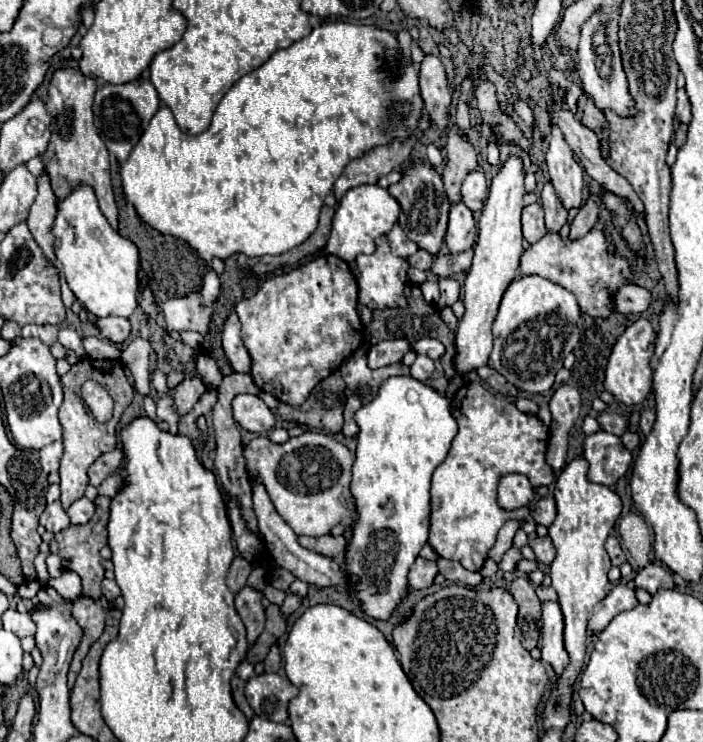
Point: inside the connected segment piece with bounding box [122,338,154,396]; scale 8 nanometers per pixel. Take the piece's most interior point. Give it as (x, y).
(136, 356)

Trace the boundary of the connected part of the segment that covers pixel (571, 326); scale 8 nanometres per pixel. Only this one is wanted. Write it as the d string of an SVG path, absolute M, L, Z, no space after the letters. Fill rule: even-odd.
M536 274L512 280L504 292L498 316L494 320L494 350L490 354L490 366L518 390L530 394L550 390L556 370L562 368L562 360L580 340L578 318L580 306L574 294L566 288ZM524 352L532 352L526 364Z

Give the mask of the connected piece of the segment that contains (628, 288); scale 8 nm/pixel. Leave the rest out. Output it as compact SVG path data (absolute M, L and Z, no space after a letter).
M624 284L612 298L614 310L622 314L640 314L648 308L650 304L650 292L634 286L634 284Z

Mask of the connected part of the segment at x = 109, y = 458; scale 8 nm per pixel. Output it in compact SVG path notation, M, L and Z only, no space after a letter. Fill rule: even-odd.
M114 448L112 452L102 454L102 456L90 466L90 470L88 470L90 484L98 488L108 476L112 476L112 474L118 470L118 466L120 466L122 460L124 460L124 452L122 452L120 448Z

